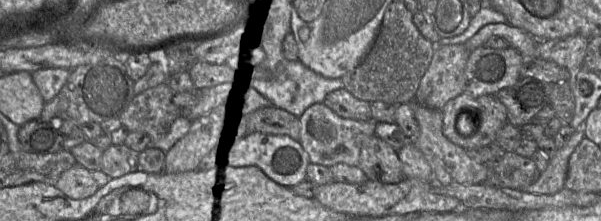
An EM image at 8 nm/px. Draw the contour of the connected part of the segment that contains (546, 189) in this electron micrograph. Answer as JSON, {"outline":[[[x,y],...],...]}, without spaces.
{"outline":[[[583,124],[577,128],[570,139],[549,159],[547,168],[538,179],[524,191],[531,194],[552,195],[565,188],[568,162],[571,154],[584,138]]]}

